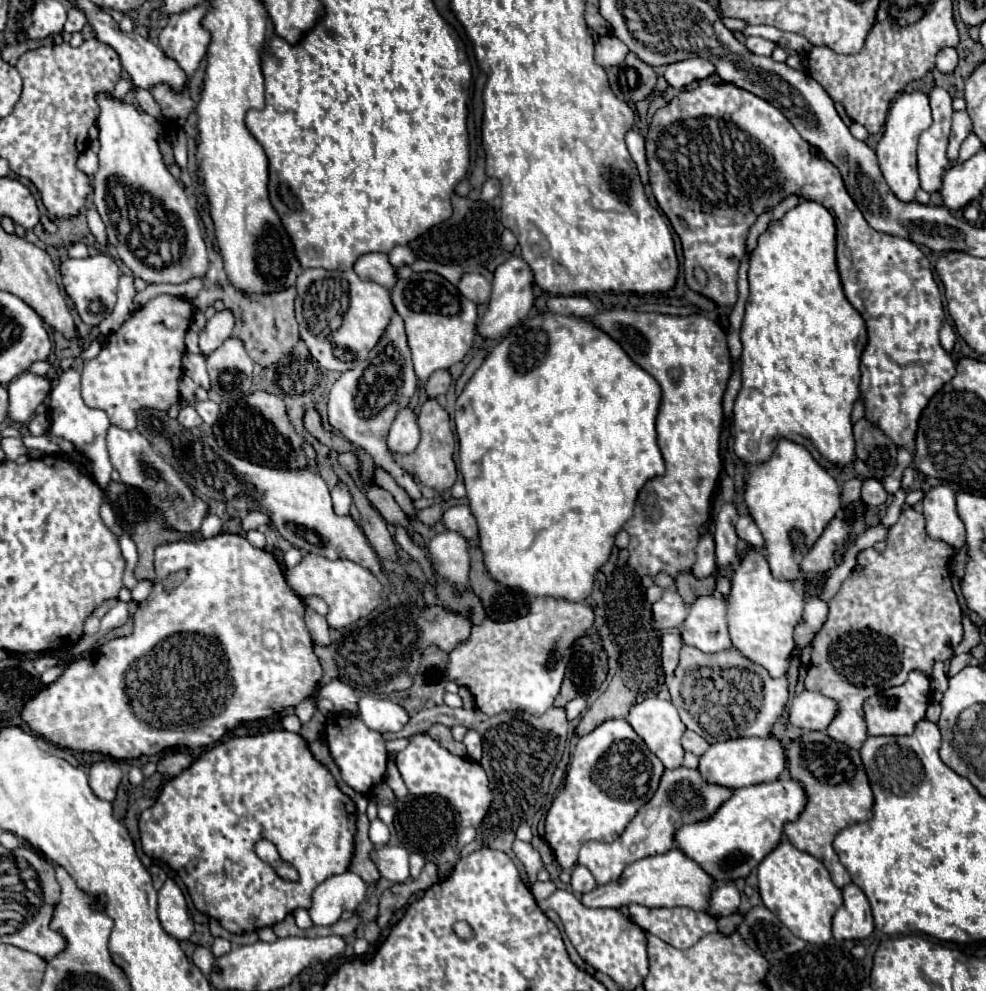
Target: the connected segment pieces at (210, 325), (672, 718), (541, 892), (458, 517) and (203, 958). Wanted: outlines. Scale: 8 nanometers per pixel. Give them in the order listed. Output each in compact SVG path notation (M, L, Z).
M228 309L214 313L214 317L200 331L200 353L208 357L212 351L216 351L230 337L232 327L234 327L234 317L230 317Z
M652 697L652 699L644 699L642 703L636 703L630 709L628 715L628 723L632 725L632 729L646 741L648 749L664 763L666 769L676 769L682 765L682 757L684 757L684 749L680 745L682 733L686 731L684 723L680 721L680 715L676 711L676 707L670 701Z
M536 881L536 885L532 887L532 895L536 897L536 901L550 897L554 891L556 891L556 885L554 885L552 881L546 881L546 883L542 883L542 881Z
M454 505L450 507L444 515L442 515L442 523L448 531L456 531L462 537L466 537L468 541L478 539L478 527L476 527L476 519L472 517L470 509L466 505Z
M198 947L196 951L194 951L194 955L192 955L192 961L194 961L194 965L204 973L204 975L208 975L210 971L212 971L212 963L214 963L214 955L212 955L212 951L210 949L204 949L204 947Z

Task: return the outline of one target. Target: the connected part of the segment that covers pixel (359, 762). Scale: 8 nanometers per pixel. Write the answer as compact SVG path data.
M334 715L326 721L326 731L324 731L330 755L334 763L340 769L342 781L352 787L358 793L370 793L386 773L386 761L388 761L388 751L384 747L384 739L380 733L374 733L362 725L362 721L354 715Z

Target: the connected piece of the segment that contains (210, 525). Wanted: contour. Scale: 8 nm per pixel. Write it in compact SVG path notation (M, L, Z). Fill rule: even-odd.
M208 515L206 519L204 519L204 523L202 523L202 529L200 529L200 533L202 533L202 537L216 537L220 531L222 531L222 525L224 525L224 521L218 517L218 515Z

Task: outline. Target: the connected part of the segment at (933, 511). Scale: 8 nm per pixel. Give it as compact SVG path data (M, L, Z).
M948 485L932 487L922 501L926 533L932 539L948 543L952 549L962 549L966 543L964 523L956 513L956 495Z

